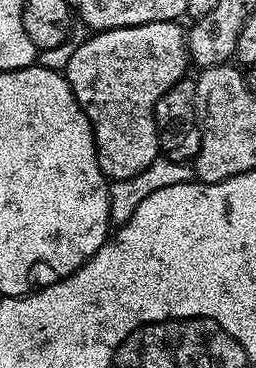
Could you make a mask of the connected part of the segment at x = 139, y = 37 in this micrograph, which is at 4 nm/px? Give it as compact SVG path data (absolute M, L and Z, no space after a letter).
M160 21L135 27L102 29L89 35L93 37L87 38L82 45L72 46L73 54L71 59L67 59L63 76L67 79L79 107L83 107L83 111L89 116L99 167L110 182L139 175L139 171L143 171L159 156L157 124L153 118L155 103L159 103L163 91L186 80L188 73L185 72L191 69L187 33L179 26L177 21Z

